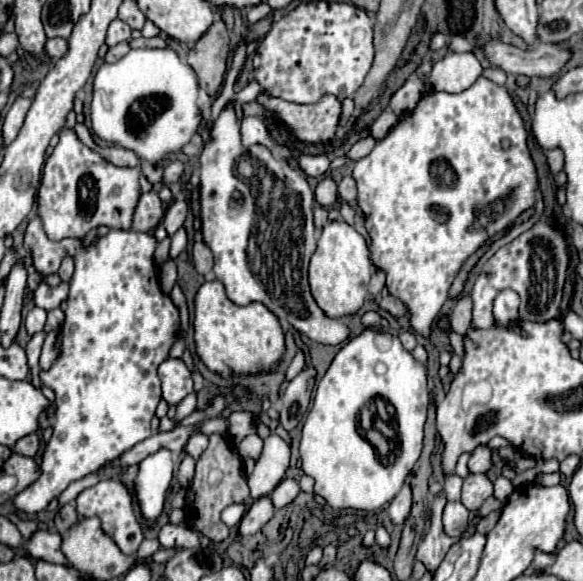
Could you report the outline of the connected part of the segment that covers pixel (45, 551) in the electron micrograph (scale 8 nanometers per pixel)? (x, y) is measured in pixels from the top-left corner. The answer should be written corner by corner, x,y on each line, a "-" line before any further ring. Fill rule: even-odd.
36,530
28,540
26,540
26,550
30,552
32,558
36,560
48,560
56,564
66,564
66,558
60,550
62,536
52,530

